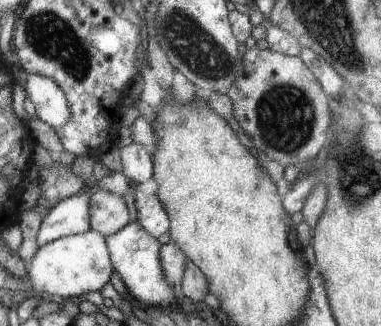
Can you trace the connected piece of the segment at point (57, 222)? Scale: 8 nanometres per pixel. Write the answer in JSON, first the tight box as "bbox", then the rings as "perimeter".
{"bbox":[36,189,92,247],"perimeter":[[[84,189],[60,200],[39,221],[36,241],[39,247],[62,236],[81,234],[89,228],[89,199],[92,191]]]}

